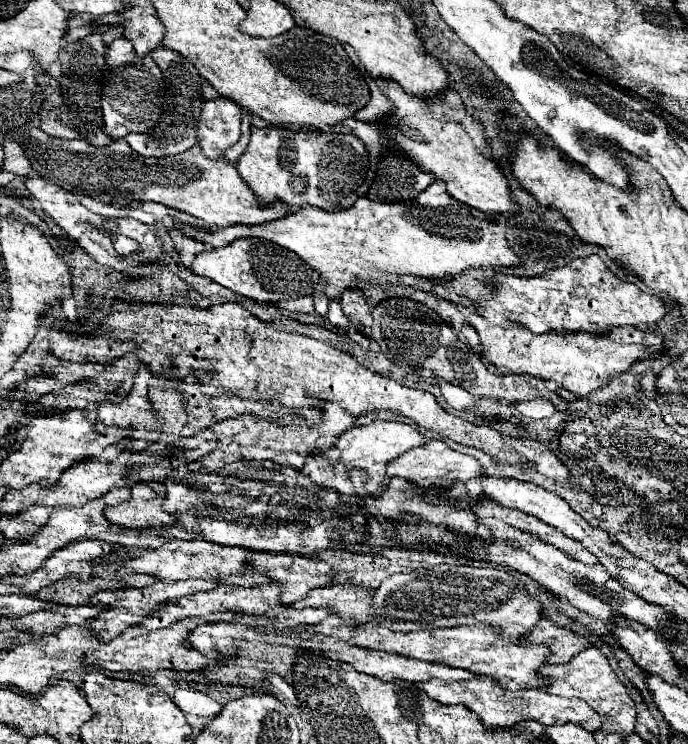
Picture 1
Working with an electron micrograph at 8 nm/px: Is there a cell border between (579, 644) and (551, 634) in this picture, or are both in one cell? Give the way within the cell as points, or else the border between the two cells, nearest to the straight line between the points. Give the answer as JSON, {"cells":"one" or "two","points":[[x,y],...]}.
{"cells":"one","points":[[559,634]]}

